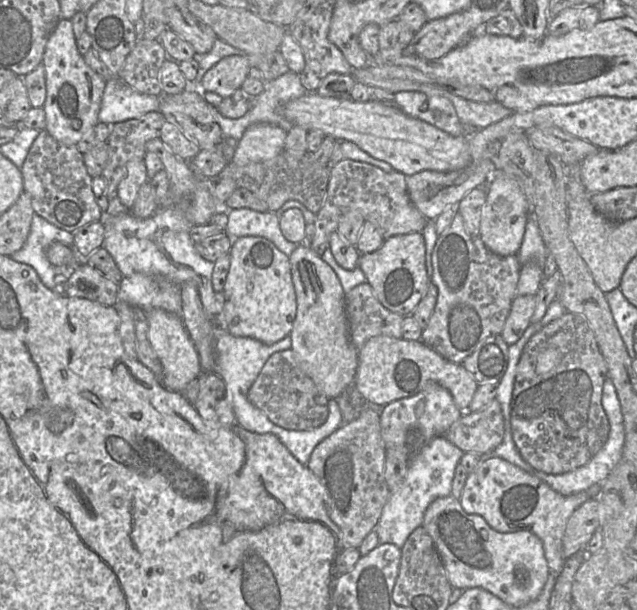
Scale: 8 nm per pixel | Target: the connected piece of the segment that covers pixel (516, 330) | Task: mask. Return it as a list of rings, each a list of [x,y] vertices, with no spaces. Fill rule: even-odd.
[[[516,295],[511,303],[501,337],[510,345],[516,344],[531,324],[536,310],[537,299],[534,295]]]

